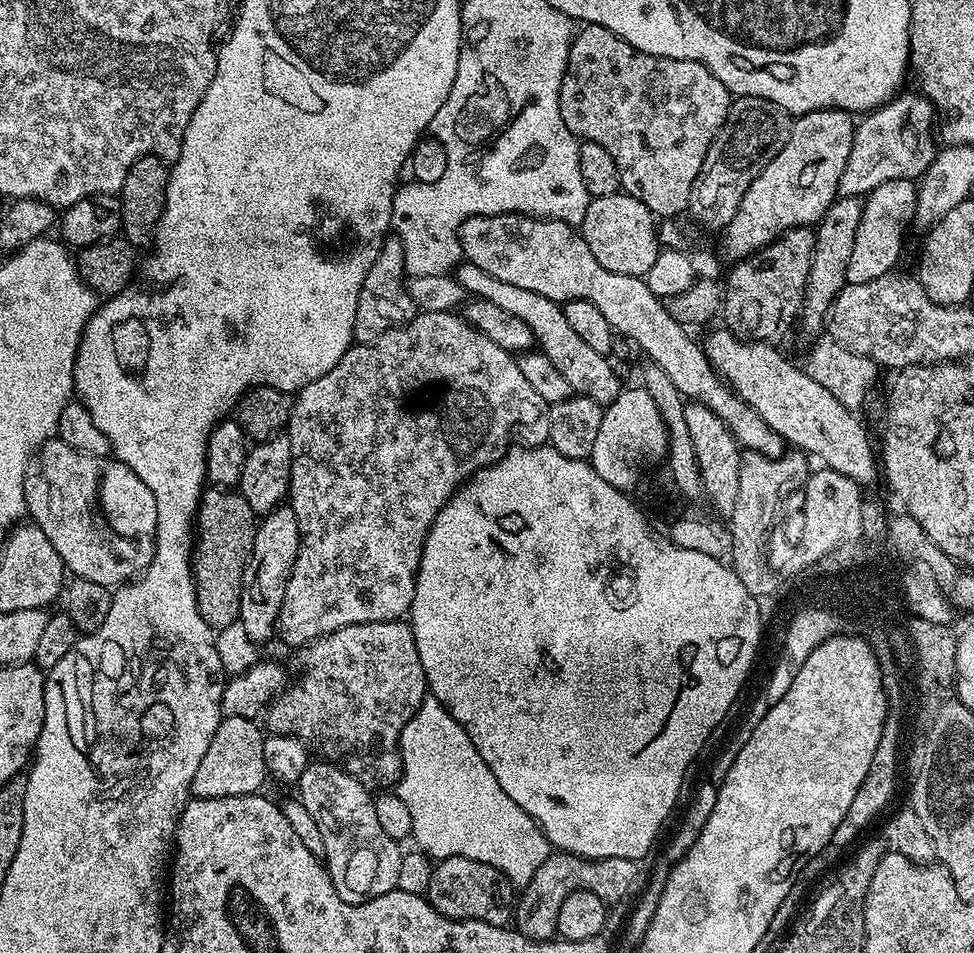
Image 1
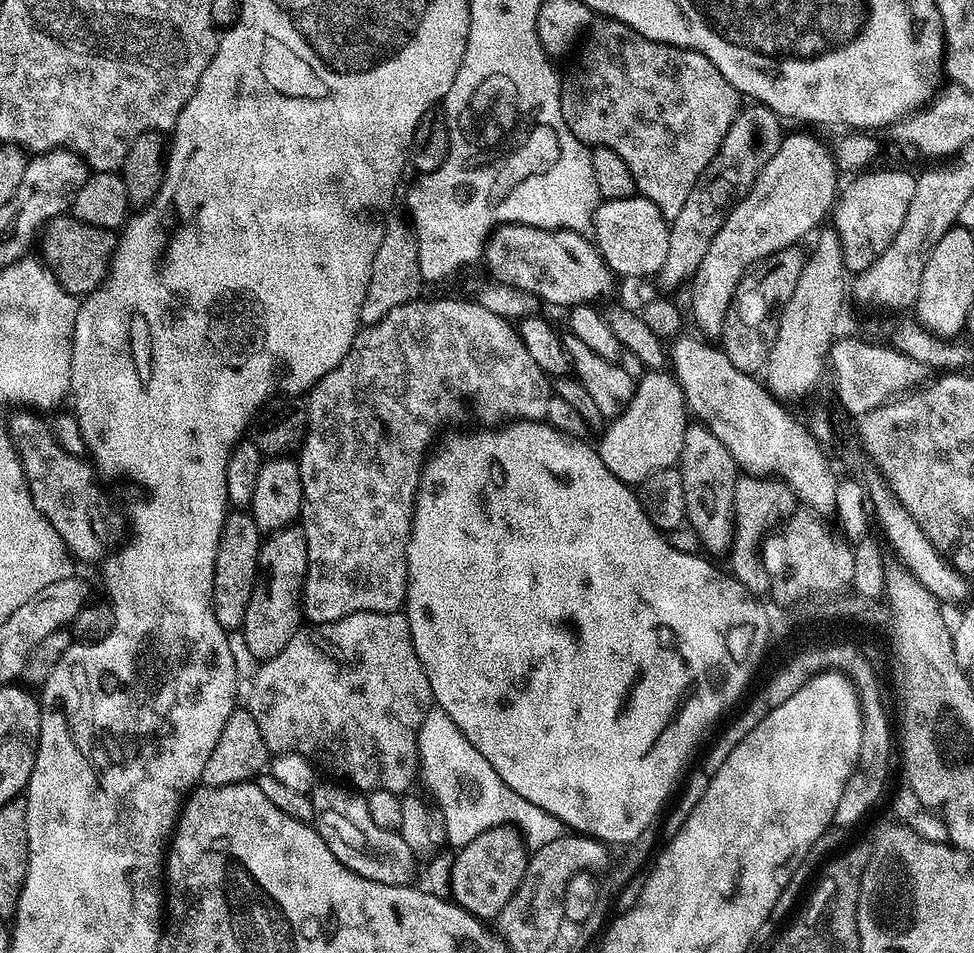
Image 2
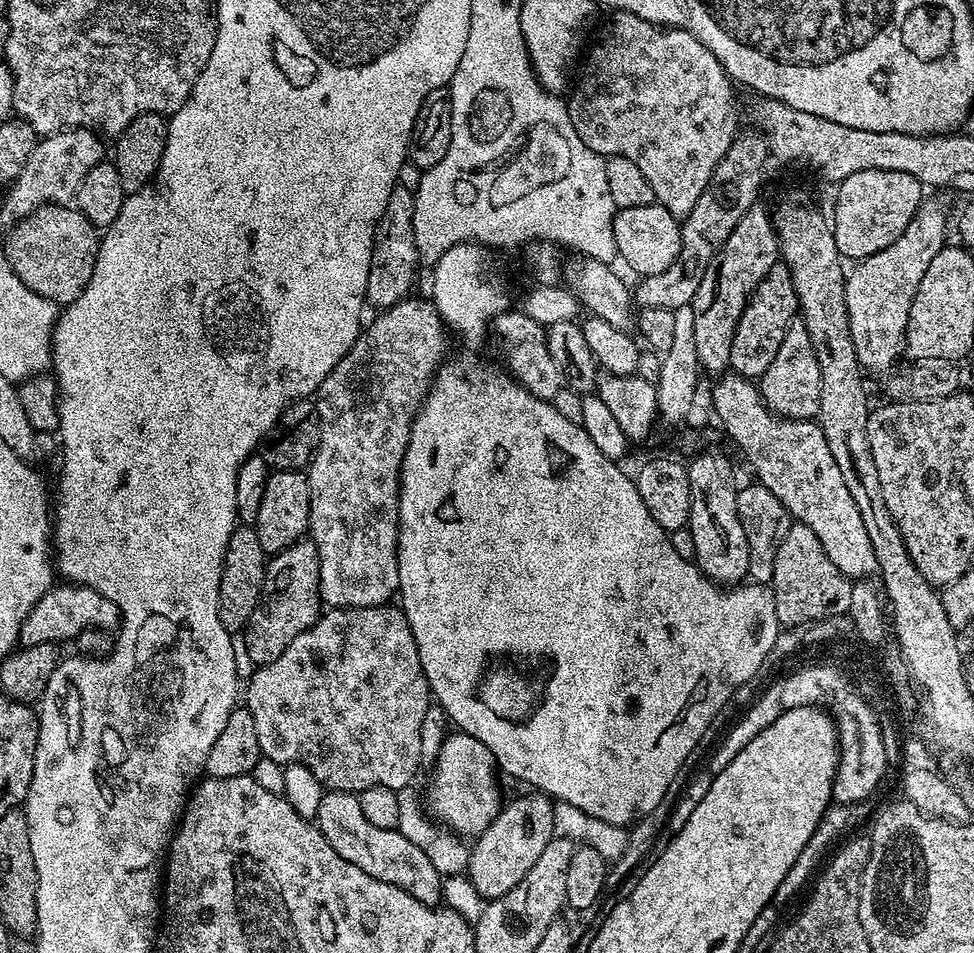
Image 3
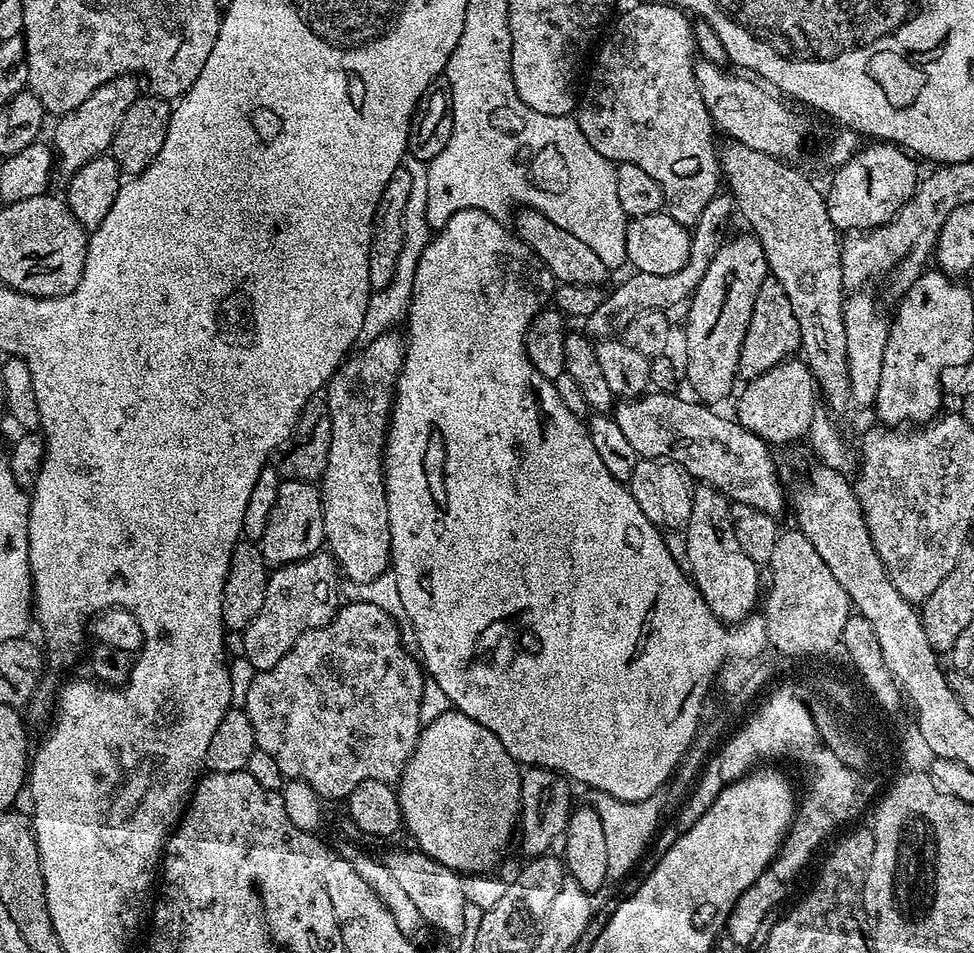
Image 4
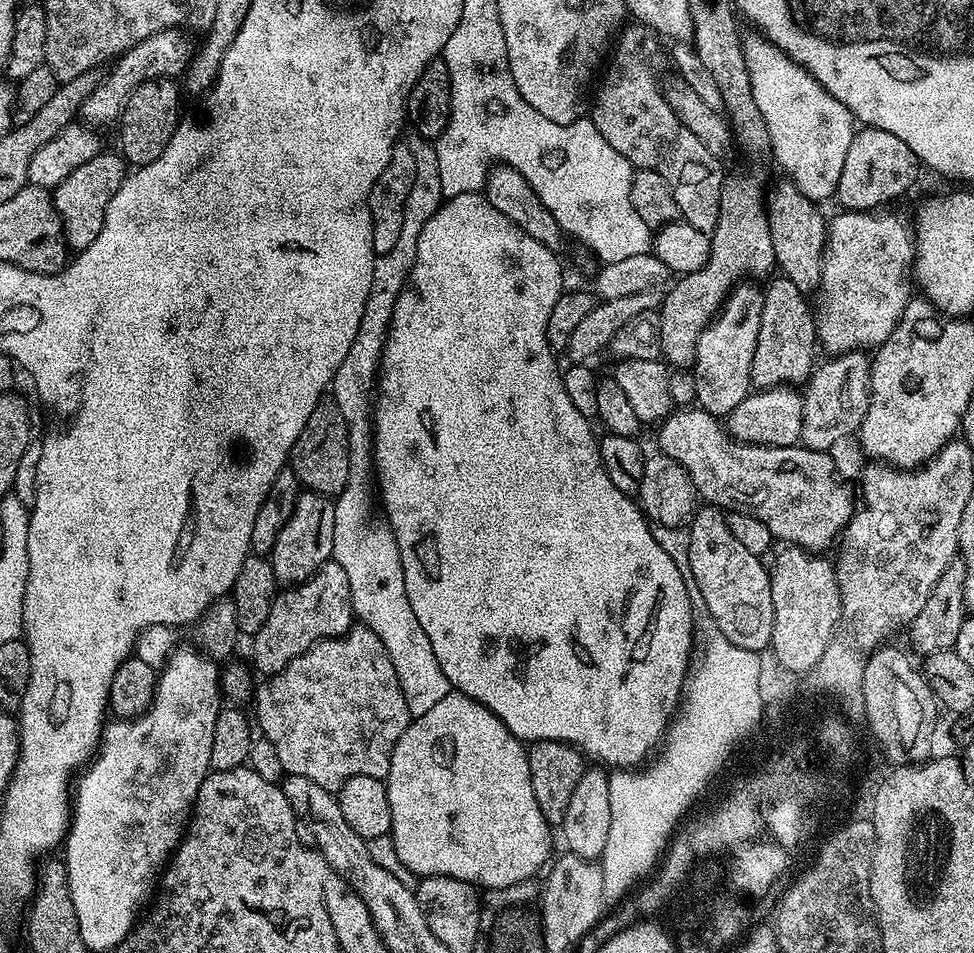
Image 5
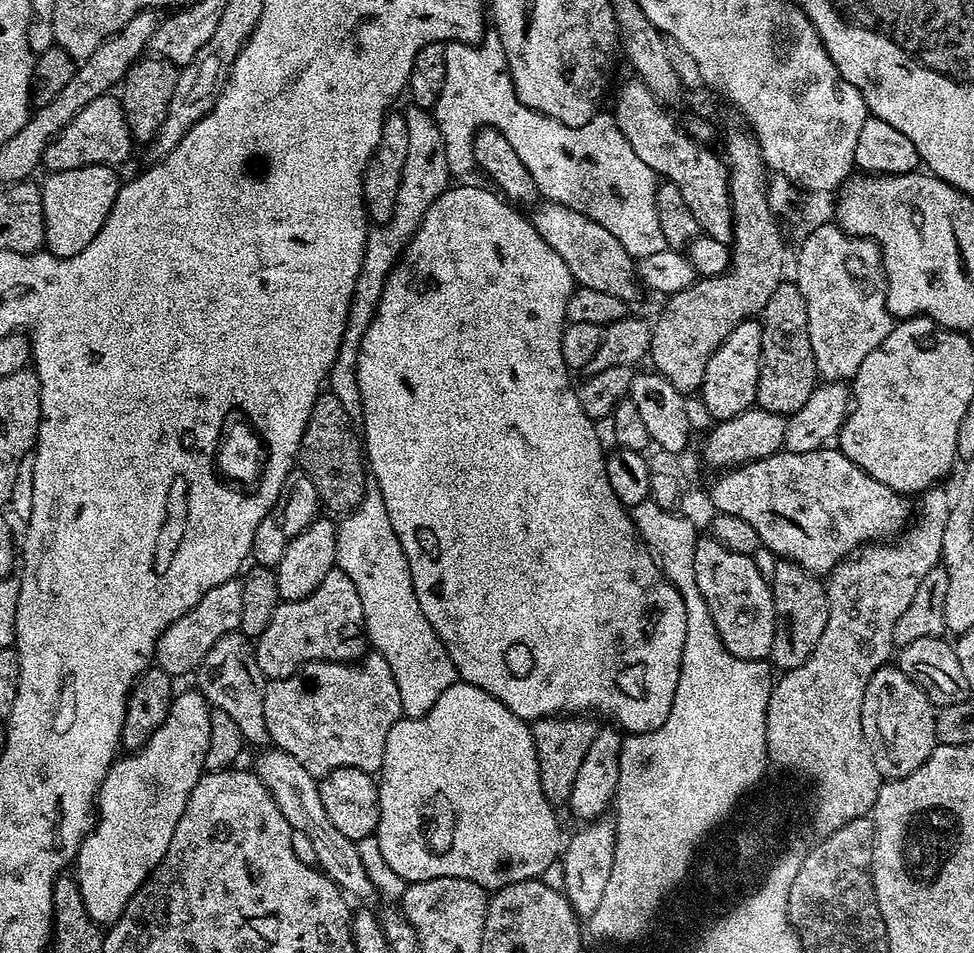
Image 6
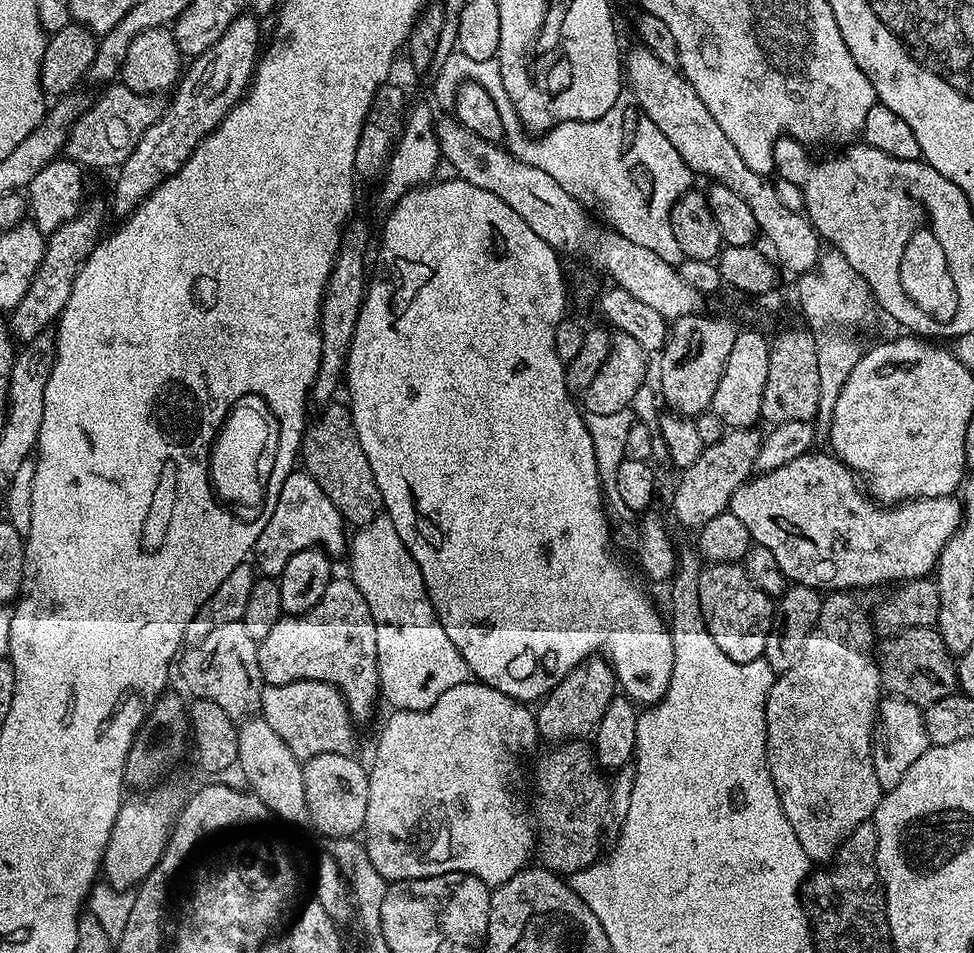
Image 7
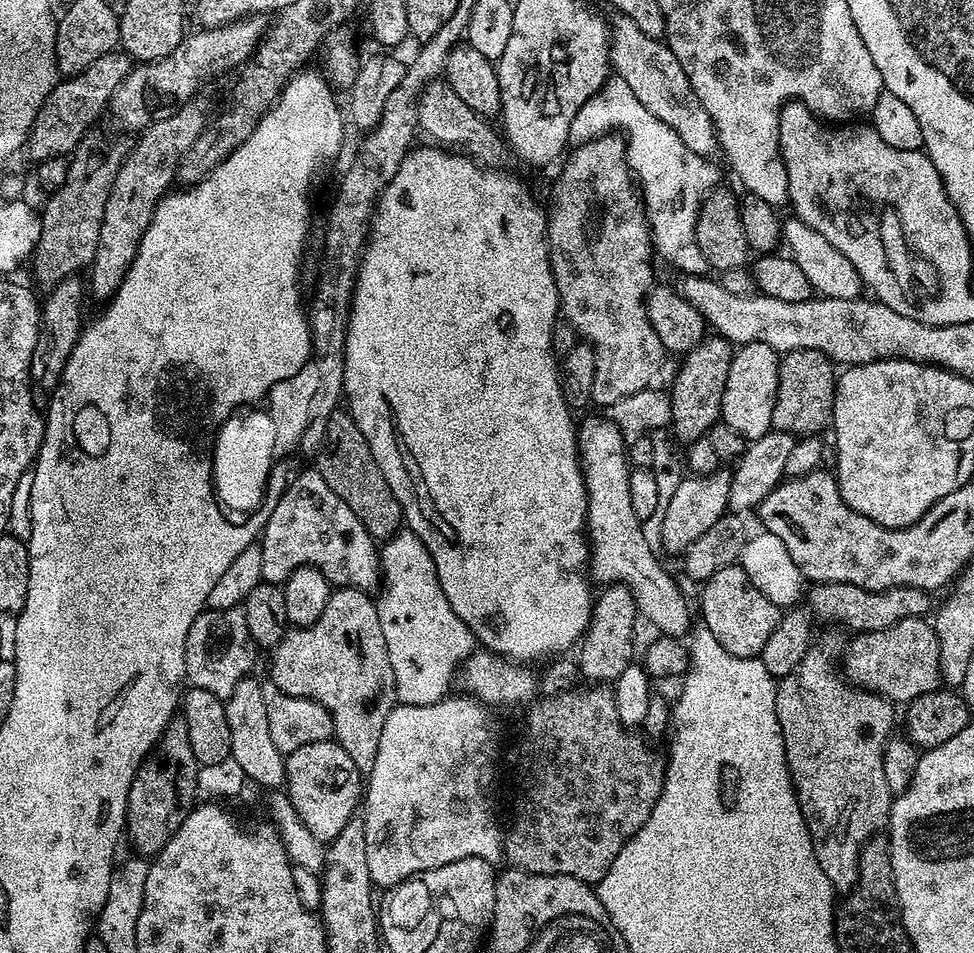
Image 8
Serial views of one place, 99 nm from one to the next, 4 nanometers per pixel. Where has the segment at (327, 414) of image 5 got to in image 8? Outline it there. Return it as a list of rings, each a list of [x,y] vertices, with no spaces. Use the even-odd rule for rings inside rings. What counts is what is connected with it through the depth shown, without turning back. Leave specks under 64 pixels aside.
[[[347,411],[333,413],[314,463],[315,471],[326,478],[326,486],[330,486],[330,490],[334,490],[334,494],[354,510],[354,518],[366,526],[373,540],[383,542],[401,531],[404,512],[398,498],[394,498],[394,490],[390,490],[390,482],[386,482],[382,470],[378,470],[378,462],[374,462],[374,454],[370,454],[370,446],[362,430],[358,430],[354,418]]]

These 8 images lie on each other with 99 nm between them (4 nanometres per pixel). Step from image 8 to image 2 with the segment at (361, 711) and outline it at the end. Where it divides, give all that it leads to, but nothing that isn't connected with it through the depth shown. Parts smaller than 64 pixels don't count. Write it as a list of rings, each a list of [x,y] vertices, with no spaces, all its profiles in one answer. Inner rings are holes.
[[[289,526],[271,533],[260,545],[260,570],[246,606],[242,635],[250,654],[263,662],[282,654],[290,638],[302,624],[302,593],[308,573],[306,534],[299,526]]]

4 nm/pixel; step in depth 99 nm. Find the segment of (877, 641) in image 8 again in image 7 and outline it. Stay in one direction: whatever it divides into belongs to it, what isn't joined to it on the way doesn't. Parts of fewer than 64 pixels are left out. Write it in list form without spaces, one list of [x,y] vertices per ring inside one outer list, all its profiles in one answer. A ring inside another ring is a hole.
[[[911,628],[897,636],[887,637],[878,648],[880,679],[893,697],[900,697],[919,706],[938,702],[938,698],[953,695],[958,688],[958,664],[954,653],[942,642],[939,631],[931,628]]]

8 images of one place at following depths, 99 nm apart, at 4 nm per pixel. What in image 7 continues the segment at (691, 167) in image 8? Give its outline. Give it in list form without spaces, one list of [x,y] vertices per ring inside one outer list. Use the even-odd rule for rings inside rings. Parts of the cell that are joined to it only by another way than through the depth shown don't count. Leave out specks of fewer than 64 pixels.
[[[621,98],[614,102],[614,106],[606,114],[602,114],[602,118],[597,120],[571,120],[570,122],[562,122],[558,126],[554,126],[548,132],[537,135],[533,138],[531,135],[523,134],[516,140],[515,151],[520,159],[532,166],[538,166],[538,170],[546,170],[546,174],[550,174],[550,178],[554,178],[554,182],[558,182],[562,186],[562,190],[566,190],[573,196],[575,200],[584,202],[592,200],[596,196],[596,204],[604,211],[604,216],[609,220],[611,227],[620,235],[630,238],[630,242],[638,242],[638,246],[646,246],[646,250],[654,250],[654,254],[658,254],[658,258],[662,258],[668,264],[677,266],[684,263],[686,257],[682,246],[679,245],[678,238],[672,229],[672,214],[680,197],[693,187],[692,179],[694,173],[691,168],[686,166],[686,162],[682,162],[682,158],[678,154],[678,150],[674,150],[674,146],[670,146],[670,142],[666,142],[666,138],[662,134],[662,130],[658,130],[658,126],[654,126],[654,122],[650,122],[650,118],[643,114],[638,114],[638,108],[631,99]]]

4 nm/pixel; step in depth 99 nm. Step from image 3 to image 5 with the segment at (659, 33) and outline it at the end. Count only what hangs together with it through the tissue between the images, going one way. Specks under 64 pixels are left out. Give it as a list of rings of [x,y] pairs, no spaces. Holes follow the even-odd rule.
[[[625,27],[619,33],[611,53],[612,65],[596,92],[590,119],[602,138],[606,138],[606,142],[610,142],[618,154],[625,156],[633,169],[654,170],[666,178],[674,194],[674,202],[678,202],[683,223],[694,226],[694,230],[711,234],[714,226],[718,226],[725,169],[720,169],[718,157],[710,154],[710,150],[706,150],[706,146],[702,146],[702,142],[698,142],[698,138],[694,138],[694,134],[682,126],[669,106],[662,91],[662,80],[656,77],[655,70],[647,64],[648,56],[644,53],[645,29],[636,27]]]

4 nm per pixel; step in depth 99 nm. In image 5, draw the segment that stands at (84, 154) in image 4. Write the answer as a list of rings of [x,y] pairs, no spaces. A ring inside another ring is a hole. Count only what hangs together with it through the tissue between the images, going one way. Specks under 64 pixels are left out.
[[[163,28],[150,34],[150,38],[142,38],[138,46],[115,57],[114,63],[107,69],[109,72],[105,71],[94,86],[90,98],[82,102],[79,119],[93,130],[104,130],[107,124],[115,125],[119,121],[128,96],[138,86],[142,86],[142,82],[183,77],[190,59],[190,48],[188,52],[188,40],[182,33],[180,28]]]

